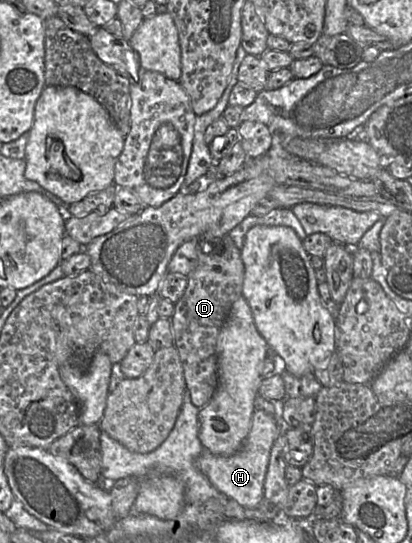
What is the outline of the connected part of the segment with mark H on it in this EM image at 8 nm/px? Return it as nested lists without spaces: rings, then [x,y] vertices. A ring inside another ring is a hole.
[[[255,410],[250,432],[239,451],[230,456],[215,455],[207,449],[196,459],[197,468],[222,494],[244,508],[256,507],[264,500],[264,481],[271,448],[279,435],[279,424],[263,410]]]

